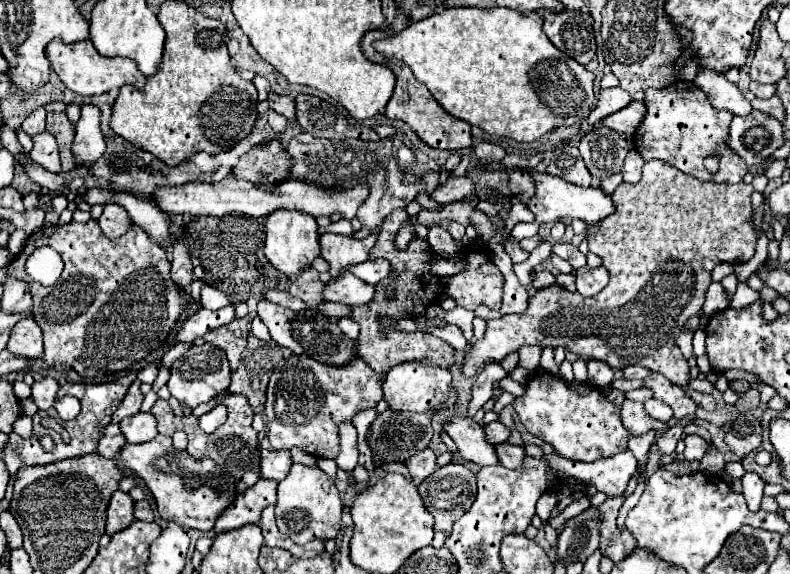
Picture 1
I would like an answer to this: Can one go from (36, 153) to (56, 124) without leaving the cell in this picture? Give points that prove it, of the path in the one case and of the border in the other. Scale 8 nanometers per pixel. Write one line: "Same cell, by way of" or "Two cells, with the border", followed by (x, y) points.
Two cells, with the border (46, 130), (52, 133), (52, 135), (56, 138), (59, 149), (59, 158), (61, 161), (62, 173)

